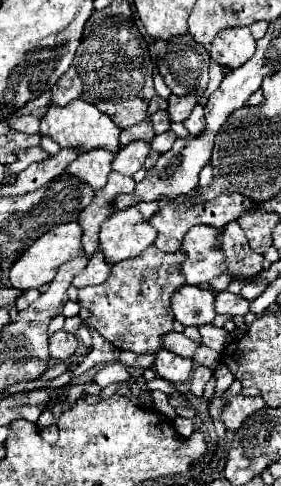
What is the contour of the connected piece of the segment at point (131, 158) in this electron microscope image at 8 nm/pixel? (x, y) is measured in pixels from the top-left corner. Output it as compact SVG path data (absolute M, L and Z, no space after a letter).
M132 141L130 145L122 147L112 163L112 169L122 173L122 175L128 175L132 177L142 165L144 165L144 159L148 157L150 153L150 143L146 141Z

